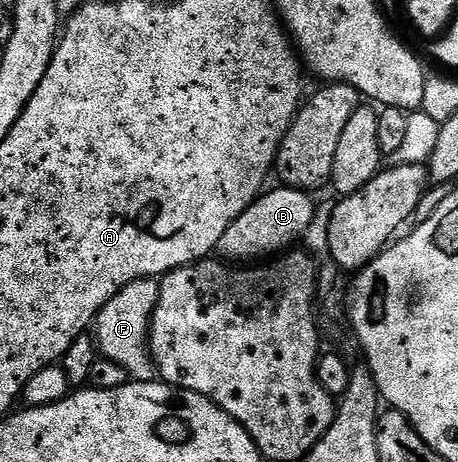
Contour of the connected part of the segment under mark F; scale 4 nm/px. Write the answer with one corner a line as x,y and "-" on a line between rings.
135,279
126,285
100,310
94,320
94,338
99,354
105,360
116,362
136,381
152,381
158,372
150,354
152,314
160,297
160,285
156,279

